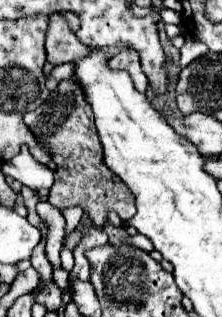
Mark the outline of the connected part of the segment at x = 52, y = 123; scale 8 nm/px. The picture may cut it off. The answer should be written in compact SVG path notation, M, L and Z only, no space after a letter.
M72 78L62 80L50 94L46 104L28 112L24 116L24 122L32 130L32 134L50 148L52 162L58 166L58 170L54 172L56 182L48 196L50 204L54 204L56 208L82 206L90 212L90 218L98 228L104 226L108 210L116 210L122 220L130 220L134 216L134 196L126 188L126 184L122 184L122 180L118 180L106 168L102 144L94 128L94 114L90 112L90 104L86 104L86 96L82 96L82 88L78 88Z

